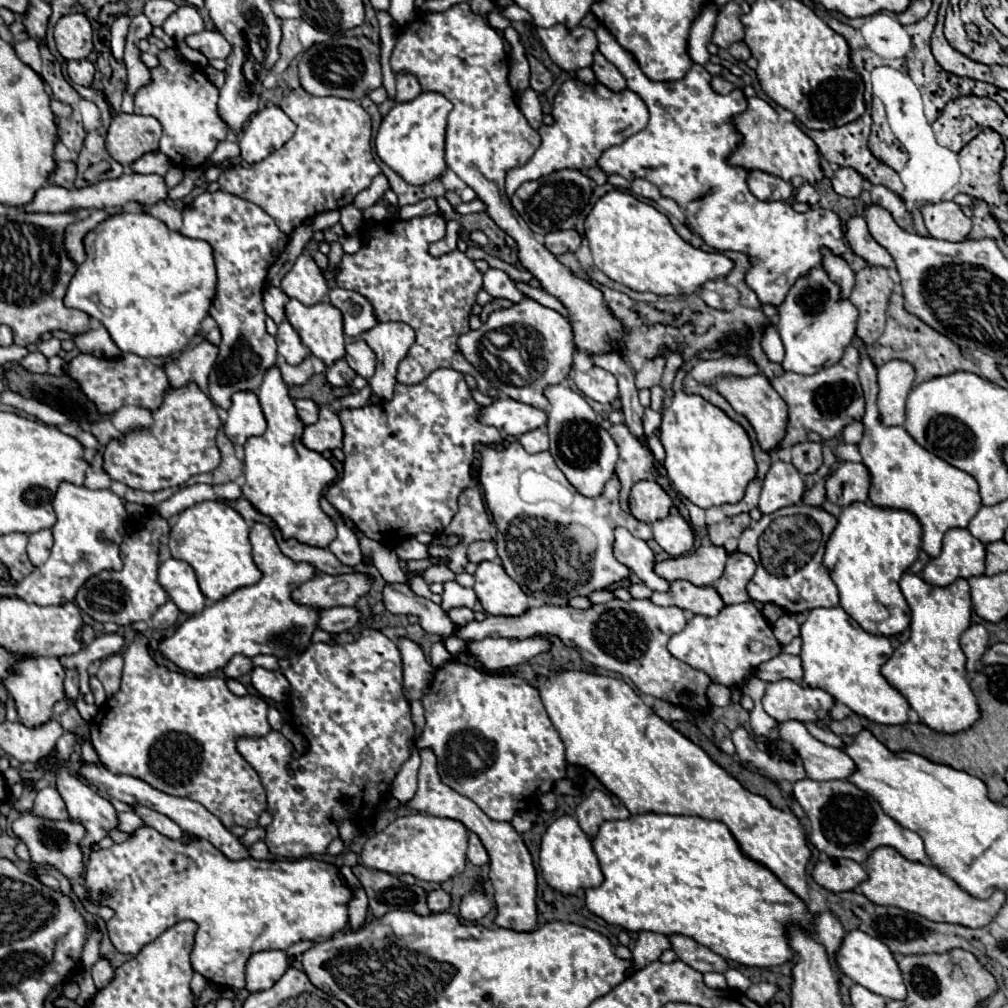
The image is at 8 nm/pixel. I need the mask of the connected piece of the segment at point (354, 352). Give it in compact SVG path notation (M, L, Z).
M356 339L354 343L348 343L344 359L356 371L356 375L360 375L364 379L372 379L374 367L376 367L376 355L364 341Z

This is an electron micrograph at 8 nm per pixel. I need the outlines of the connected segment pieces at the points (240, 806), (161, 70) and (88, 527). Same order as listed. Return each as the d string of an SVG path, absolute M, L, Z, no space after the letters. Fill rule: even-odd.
M136 635L136 639L130 643L130 647L126 649L124 653L124 673L122 673L122 687L120 691L110 697L106 701L106 705L102 705L98 711L98 715L90 721L90 739L92 739L92 745L102 761L102 765L116 773L116 775L130 775L130 777L136 777L136 779L142 779L146 781L148 785L152 785L154 789L162 791L162 793L168 793L168 795L174 795L174 797L188 797L192 801L198 801L202 803L212 815L216 815L224 827L232 827L232 825L244 825L244 827L256 827L258 825L258 815L266 809L266 795L264 795L264 787L260 783L260 777L256 775L256 771L252 771L252 767L248 767L248 763L240 757L240 753L236 751L236 743L234 739L240 737L240 735L246 735L246 737L264 737L272 731L268 719L266 719L266 701L262 701L260 697L256 695L246 695L246 697L238 697L234 695L228 685L226 685L226 679L224 677L206 677L206 679L196 679L196 677L186 677L186 675L180 675L180 673L174 673L174 671L168 671L166 667L158 667L148 651L148 639L142 637L142 635Z
M176 49L160 51L160 65L152 69L152 83L142 87L134 99L134 113L150 115L162 125L160 151L178 169L200 167L230 133L228 123L218 113L218 89L192 63L184 61Z
M60 483L56 497L52 501L56 523L52 527L54 547L50 559L36 567L20 585L16 585L16 595L26 603L36 605L60 605L74 601L76 591L84 581L104 569L120 569L122 559L118 547L122 543L124 521L128 519L124 501L110 489L88 489L72 483Z

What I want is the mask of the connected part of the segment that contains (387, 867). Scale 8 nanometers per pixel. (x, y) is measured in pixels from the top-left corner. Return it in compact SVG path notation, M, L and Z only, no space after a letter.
M426 813L406 815L392 821L384 831L376 833L364 843L362 863L368 869L386 871L392 875L414 875L422 881L444 883L464 871L466 865L468 831L454 819L440 819Z

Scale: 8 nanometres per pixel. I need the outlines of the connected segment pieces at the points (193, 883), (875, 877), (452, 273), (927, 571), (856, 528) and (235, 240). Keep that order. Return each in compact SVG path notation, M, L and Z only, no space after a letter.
M142 825L124 843L112 845L110 849L100 849L90 853L88 865L84 869L84 881L88 891L88 901L114 909L114 919L106 923L112 945L120 953L140 953L144 945L152 943L162 931L178 921L194 921L198 925L194 933L194 945L190 953L192 969L208 979L216 989L240 991L246 985L244 967L252 953L264 949L282 949L302 939L330 937L344 929L348 923L348 901L352 897L350 889L342 885L338 869L324 861L312 857L296 861L258 861L226 859L212 843L184 833L178 841L160 835L156 829Z
M878 847L868 857L866 871L868 879L860 885L860 889L872 903L880 903L884 907L898 907L936 923L954 923L970 929L980 929L986 927L996 917L996 913L1006 901L1006 895L1002 891L996 891L986 901L976 899L962 887L958 887L958 883L952 881L948 875L940 873L934 865L912 863L892 847Z
M426 215L426 217L414 217L414 219L394 219L386 223L372 223L368 231L364 233L364 243L354 255L344 255L340 261L340 273L336 279L336 285L342 289L350 289L366 297L374 309L374 315L378 321L402 321L408 323L416 331L416 343L408 351L408 355L398 365L396 379L404 385L416 385L424 381L432 371L436 369L454 369L460 373L470 373L476 383L478 391L484 395L494 395L492 385L464 359L462 351L458 349L458 337L468 333L468 317L472 311L472 305L476 303L476 293L482 289L482 273L474 265L474 261L462 253L462 251L450 251L442 257L432 257L428 253L430 243L442 239L446 233L446 221L442 215Z
M950 529L944 535L942 553L922 571L922 579L934 587L948 587L956 579L984 575L984 545L968 529Z
M852 503L852 507L844 507L838 525L832 531L826 553L824 553L824 565L832 577L832 581L838 587L840 593L840 607L868 633L880 635L880 637L896 637L900 635L908 623L910 623L910 609L908 603L898 587L900 577L910 569L910 565L918 559L920 551L920 537L922 529L918 519L908 511L896 511L896 509L882 509L872 507L866 503Z
M221 190L212 194L204 191L182 211L182 217L184 225L180 233L210 243L214 251L218 281L210 315L220 327L222 343L206 393L218 407L228 409L230 397L236 391L258 391L266 371L276 365L276 339L268 335L264 325L266 313L262 307L262 287L268 267L284 251L288 237L258 205Z

